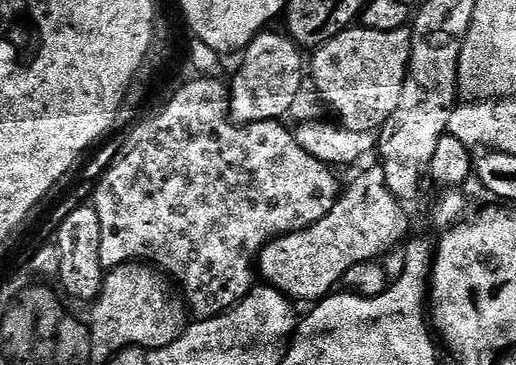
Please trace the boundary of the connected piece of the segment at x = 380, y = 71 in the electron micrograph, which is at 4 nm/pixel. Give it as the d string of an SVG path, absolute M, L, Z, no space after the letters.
M350 27L337 33L331 40L316 46L313 53L313 85L317 93L333 108L338 122L346 129L357 132L376 130L385 124L385 119L399 99L411 59L412 32L408 28L387 31Z

